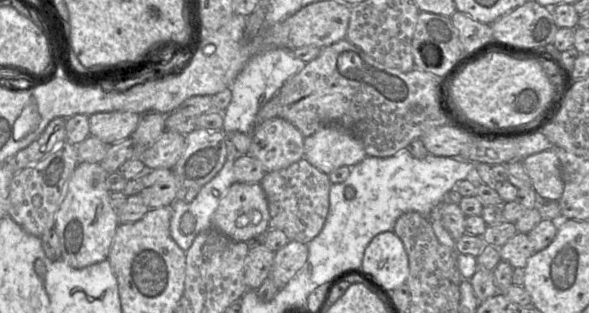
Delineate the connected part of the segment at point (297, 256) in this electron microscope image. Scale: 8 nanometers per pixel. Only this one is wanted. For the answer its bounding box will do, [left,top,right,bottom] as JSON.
[270,241,308,289]

